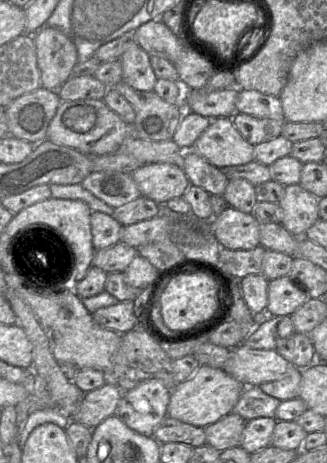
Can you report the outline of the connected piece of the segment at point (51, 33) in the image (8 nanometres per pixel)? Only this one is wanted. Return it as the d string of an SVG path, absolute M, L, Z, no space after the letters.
M49 26L42 27L33 35L37 63L41 77L41 87L58 90L72 76L72 69L78 62L75 44L59 29Z

